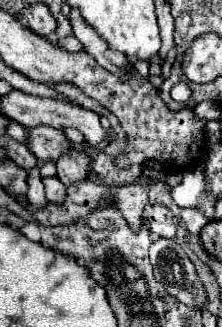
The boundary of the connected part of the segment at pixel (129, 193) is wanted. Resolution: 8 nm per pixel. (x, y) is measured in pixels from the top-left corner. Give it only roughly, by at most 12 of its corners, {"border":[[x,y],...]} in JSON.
{"border":[[148,184],[112,192],[128,224],[138,230],[148,204]]}

